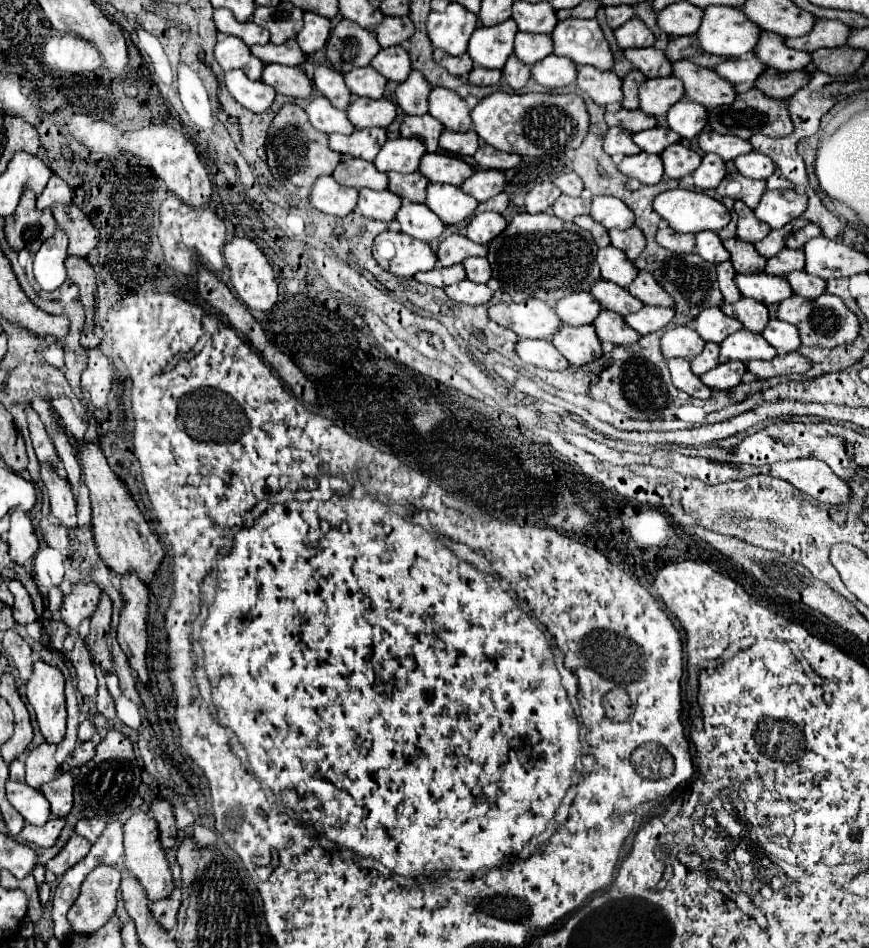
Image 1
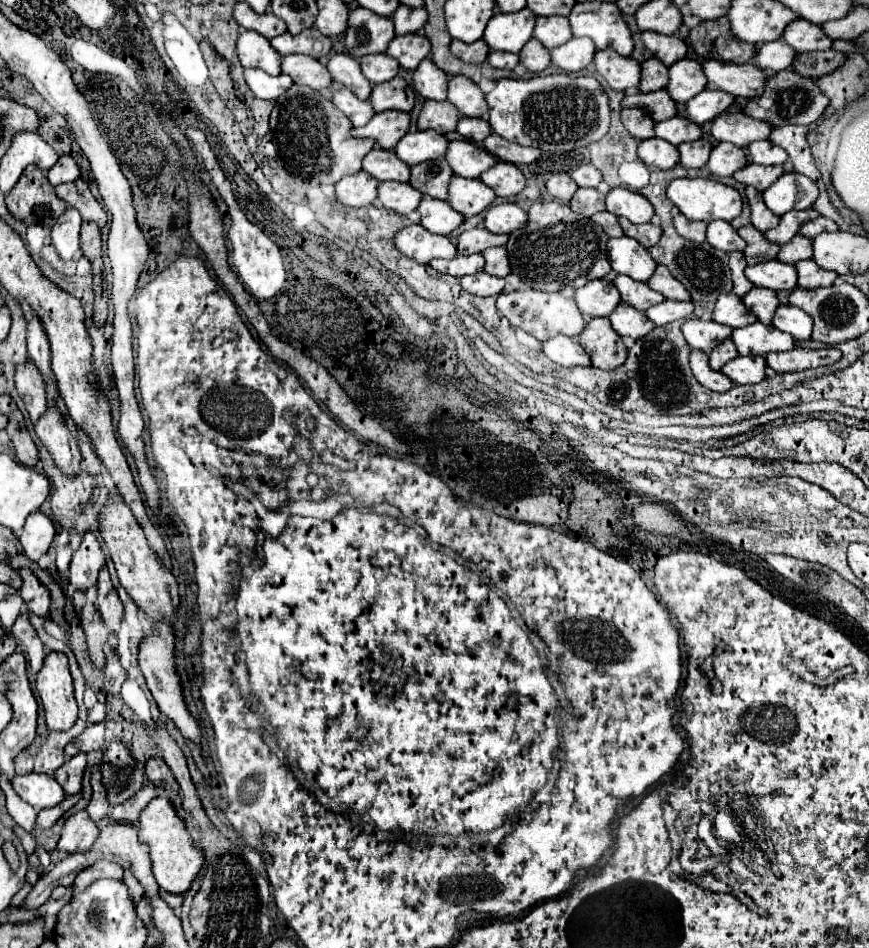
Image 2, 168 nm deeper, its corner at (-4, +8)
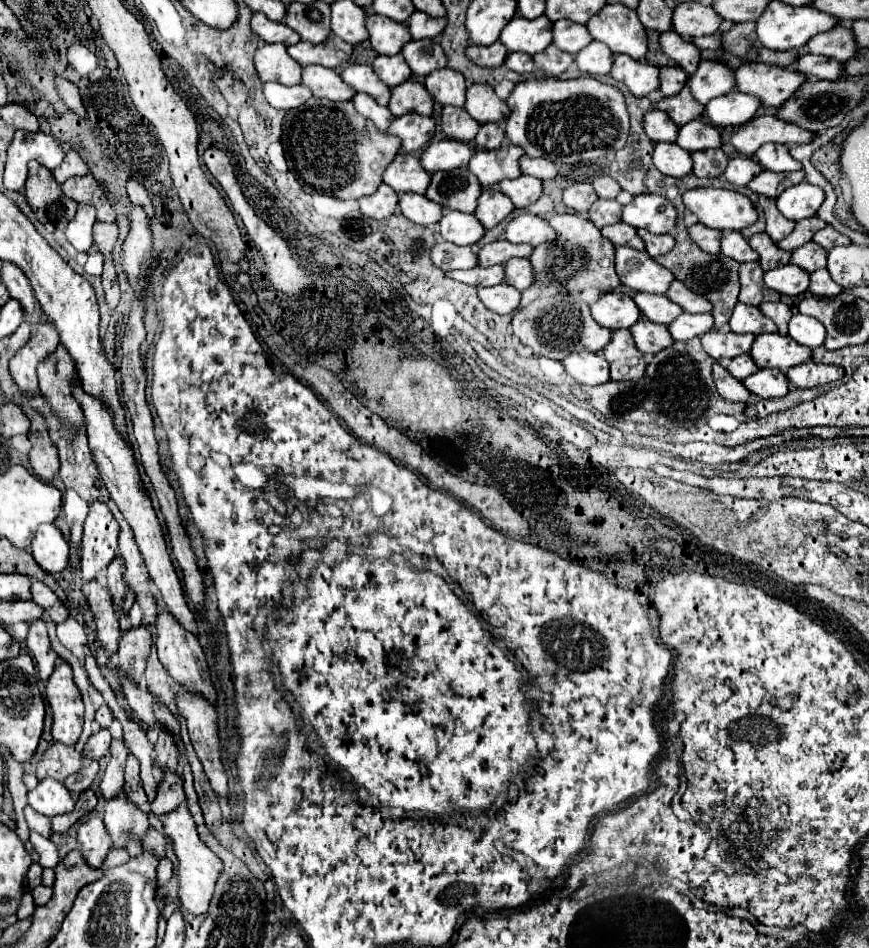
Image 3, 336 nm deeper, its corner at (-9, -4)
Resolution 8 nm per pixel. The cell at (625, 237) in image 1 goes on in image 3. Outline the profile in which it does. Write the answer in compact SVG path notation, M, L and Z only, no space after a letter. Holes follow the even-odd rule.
M637 230L637 234L643 238L645 242L645 250L649 252L649 256L659 256L659 254L667 254L673 246L675 246L675 238L671 234L661 234L661 236L655 236L647 230Z

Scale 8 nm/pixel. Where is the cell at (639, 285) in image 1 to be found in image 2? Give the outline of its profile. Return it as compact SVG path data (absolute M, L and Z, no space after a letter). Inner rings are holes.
M658 266L654 276L648 280L648 284L670 300L690 300L690 294L686 292L686 288L670 274L670 270L666 270L666 266Z

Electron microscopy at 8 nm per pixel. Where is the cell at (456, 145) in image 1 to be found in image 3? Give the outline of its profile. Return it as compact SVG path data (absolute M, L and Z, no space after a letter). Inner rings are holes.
M483 124L475 136L475 144L483 150L495 150L503 142L503 128L499 124Z

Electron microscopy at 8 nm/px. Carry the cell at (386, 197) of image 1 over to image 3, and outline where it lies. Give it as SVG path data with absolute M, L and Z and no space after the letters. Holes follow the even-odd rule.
M403 194L399 196L399 210L405 218L409 218L411 222L419 224L419 226L427 226L427 224L435 224L441 218L441 208L439 204L427 200L421 194Z

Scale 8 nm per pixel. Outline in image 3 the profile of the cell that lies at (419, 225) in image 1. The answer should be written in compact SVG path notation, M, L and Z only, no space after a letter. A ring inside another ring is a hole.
M443 210L443 218L439 220L439 234L447 242L471 246L485 234L485 228L475 218L471 218L471 214Z

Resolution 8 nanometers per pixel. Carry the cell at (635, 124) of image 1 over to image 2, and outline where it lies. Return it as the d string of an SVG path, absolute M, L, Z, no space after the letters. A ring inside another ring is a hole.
M664 88L654 90L652 94L650 92L648 94L644 94L644 92L630 94L624 98L622 106L624 108L642 108L642 110L650 112L656 122L676 116L676 102L670 98L668 90L664 90Z

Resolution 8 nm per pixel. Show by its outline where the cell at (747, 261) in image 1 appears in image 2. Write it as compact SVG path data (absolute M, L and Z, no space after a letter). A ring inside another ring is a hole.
M742 226L742 228L738 230L738 234L748 242L748 246L746 246L746 250L744 250L748 264L758 264L758 262L776 258L780 246L774 244L774 242L768 242L768 240L764 238L764 234L762 234L760 230L756 230L754 226Z

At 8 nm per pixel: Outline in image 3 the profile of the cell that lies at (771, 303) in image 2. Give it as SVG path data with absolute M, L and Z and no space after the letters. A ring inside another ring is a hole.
M765 302L765 304L759 306L759 310L761 310L767 318L771 318L771 320L775 322L777 332L779 332L781 336L787 334L787 322L789 322L789 318L791 318L791 310L789 310L787 304L783 304L783 302Z

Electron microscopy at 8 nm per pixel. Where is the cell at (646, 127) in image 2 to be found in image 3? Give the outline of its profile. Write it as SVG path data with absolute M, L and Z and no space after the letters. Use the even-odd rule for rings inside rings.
M649 110L643 116L643 128L653 142L675 142L679 130L661 110Z

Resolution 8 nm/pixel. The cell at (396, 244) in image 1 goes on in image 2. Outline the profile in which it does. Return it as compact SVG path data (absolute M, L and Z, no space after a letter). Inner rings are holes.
M412 224L406 230L396 234L396 246L402 250L408 258L416 258L416 262L428 264L434 258L454 258L456 246L448 240L448 236L438 236L428 232L420 224Z

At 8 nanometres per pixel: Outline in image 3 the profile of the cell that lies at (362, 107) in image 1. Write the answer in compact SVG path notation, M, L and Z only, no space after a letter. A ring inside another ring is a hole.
M407 80L391 90L391 100L389 100L387 108L391 110L393 116L403 116L409 112L415 112L421 116L431 116L433 100L423 84L419 84L415 80Z

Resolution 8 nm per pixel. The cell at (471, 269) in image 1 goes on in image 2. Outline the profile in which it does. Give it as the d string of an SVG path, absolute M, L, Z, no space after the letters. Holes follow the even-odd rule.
M490 248L482 252L486 258L486 266L484 270L492 276L500 276L506 278L510 274L510 260L508 260L508 252L506 248Z

